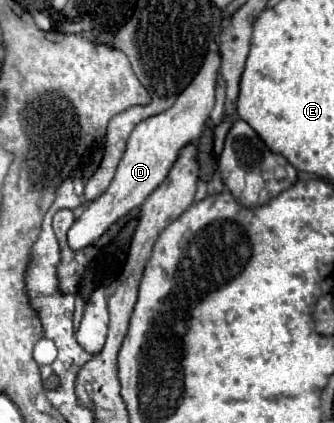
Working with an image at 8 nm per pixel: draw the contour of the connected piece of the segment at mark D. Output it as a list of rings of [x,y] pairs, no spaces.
[[[208,52],[200,72],[190,82],[190,86],[176,98],[174,106],[156,116],[142,120],[134,128],[134,132],[128,138],[126,152],[118,164],[112,184],[100,198],[92,200],[88,204],[84,214],[68,230],[68,244],[72,250],[82,250],[82,248],[94,244],[118,218],[128,214],[132,208],[138,208],[164,182],[164,178],[166,178],[168,170],[172,168],[174,160],[178,158],[180,150],[188,142],[194,142],[200,138],[204,122],[214,106],[214,86],[216,86],[218,68],[220,68],[220,54]]]

